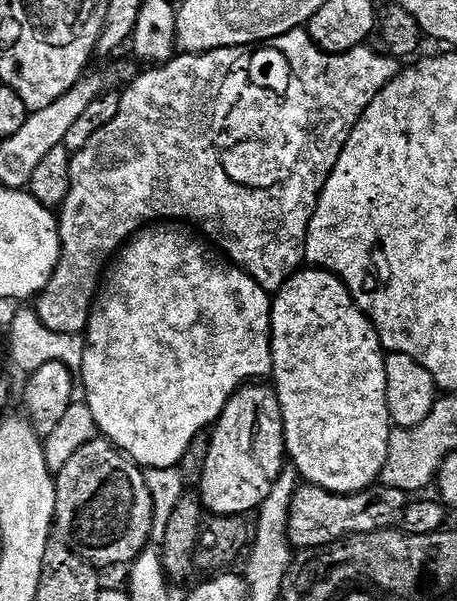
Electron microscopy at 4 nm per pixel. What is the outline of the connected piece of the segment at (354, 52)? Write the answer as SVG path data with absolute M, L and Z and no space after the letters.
M266 42L249 47L221 47L215 51L201 53L178 53L170 62L151 66L143 75L136 76L131 81L130 88L121 92L120 107L116 117L100 128L83 148L73 152L70 156L70 192L57 212L58 236L62 252L48 285L36 296L36 304L38 303L36 312L40 322L56 333L82 335L90 320L90 308L94 306L94 297L98 293L99 282L112 256L131 235L135 235L137 231L155 221L185 221L193 225L225 258L235 263L240 269L244 269L267 293L279 291L287 279L299 270L303 262L310 214L314 212L314 207L318 204L318 195L324 189L340 157L350 128L366 112L371 98L390 84L400 70L399 60L391 59L389 55L382 55L370 45L345 51L342 55L330 55L327 51L321 51L319 55L312 53L308 59L312 63L310 67L312 75L316 73L312 79L320 81L320 89L324 91L318 95L320 99L318 109L322 109L318 111L318 115L316 111L314 115L312 111L308 113L306 111L308 107L304 107L304 101L310 95L306 95L306 85L300 83L296 77L296 65L292 63L292 57L290 55L282 57L280 53L274 53Z

